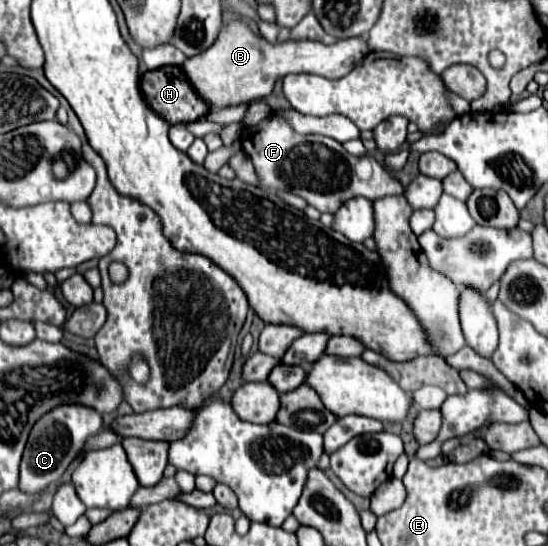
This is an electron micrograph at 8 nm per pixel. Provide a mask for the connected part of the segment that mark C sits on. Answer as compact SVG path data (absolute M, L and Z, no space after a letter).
M62 405L62 407L56 407L50 413L46 413L42 419L38 419L38 423L34 425L34 429L28 437L22 465L20 465L20 485L18 487L24 493L40 493L50 483L60 481L60 477L64 475L64 471L72 463L72 459L84 449L84 445L90 437L100 433L100 429L102 429L100 413L94 409L88 409L88 407Z

